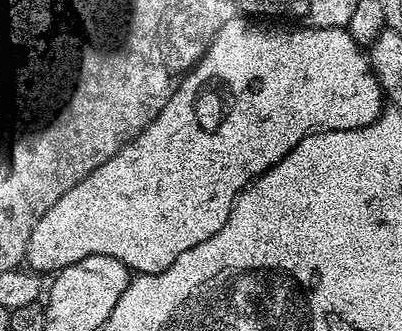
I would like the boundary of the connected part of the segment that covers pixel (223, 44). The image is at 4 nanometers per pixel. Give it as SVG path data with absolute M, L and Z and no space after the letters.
M236 17L227 19L218 28L213 43L210 41L206 45L205 52L197 61L197 65L181 79L179 88L173 93L163 112L159 112L159 116L155 116L155 120L151 120L151 124L147 124L147 128L139 132L139 136L135 136L124 148L115 152L115 156L99 164L95 172L79 180L79 184L75 184L71 192L59 196L59 200L55 200L55 204L47 208L47 212L33 226L31 236L27 240L25 262L28 269L34 272L46 272L45 270L56 272L87 256L115 256L115 260L123 263L130 272L137 274L163 272L171 268L171 264L175 264L175 260L179 260L179 256L187 252L187 248L195 248L195 244L203 244L203 240L211 240L211 236L215 236L215 232L219 232L219 228L227 224L227 216L231 216L233 202L241 195L241 191L254 178L270 170L279 160L283 160L283 156L287 156L287 152L291 152L291 148L295 148L299 140L303 140L314 131L354 130L377 121L383 109L383 91L369 68L366 51L349 34L348 29L319 28L301 24L298 30L268 30L265 26L256 26L253 23L256 21L248 17Z

